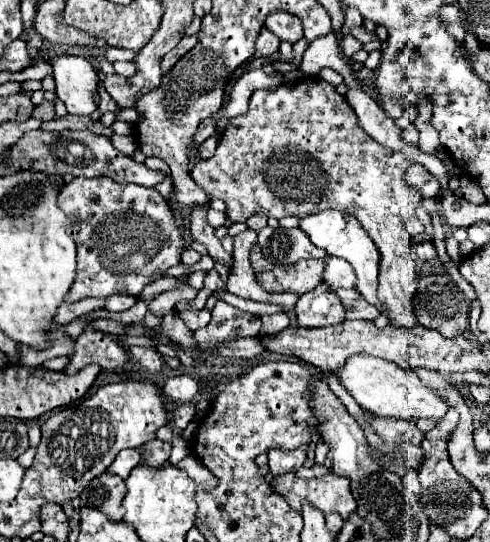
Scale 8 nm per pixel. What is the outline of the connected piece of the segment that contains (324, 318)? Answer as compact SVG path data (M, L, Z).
M321 282L313 292L299 298L295 306L297 322L303 328L319 328L319 326L333 326L345 320L345 310L339 298L327 290Z

